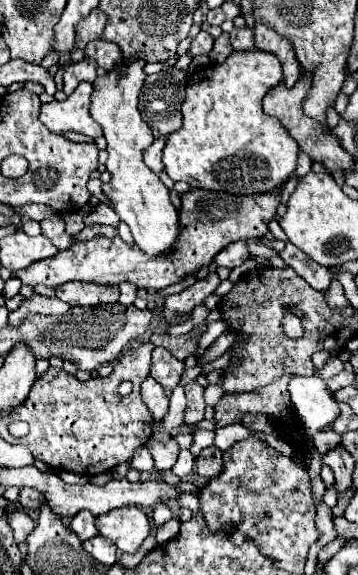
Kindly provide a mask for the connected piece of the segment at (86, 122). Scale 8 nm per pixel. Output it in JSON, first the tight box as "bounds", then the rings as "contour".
{"bounds":[39,81,103,139],"contour":[[[83,81],[65,101],[51,101],[41,105],[41,113],[39,113],[41,123],[55,135],[75,131],[91,139],[101,137],[103,129],[89,113],[91,91],[93,91],[93,83]]]}

